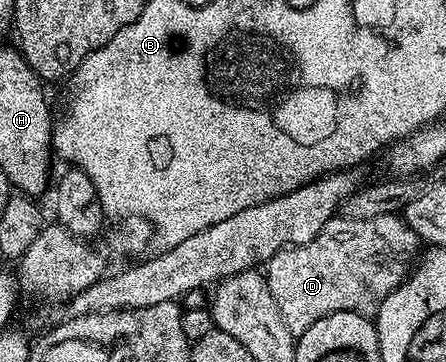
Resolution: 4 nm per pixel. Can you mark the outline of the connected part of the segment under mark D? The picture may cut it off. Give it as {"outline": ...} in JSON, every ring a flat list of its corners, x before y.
{"outline":[[385,213,376,215,376,219,348,219,335,215,327,225,312,239,312,243,291,245,282,249,264,266,264,276,268,283,268,291,272,291,272,299,276,299,276,307,280,307,280,315,288,326,288,331,297,339,322,317,340,311,377,314,378,308,393,289,397,289,406,280,419,256,420,240,416,231,403,220,399,214]]}

